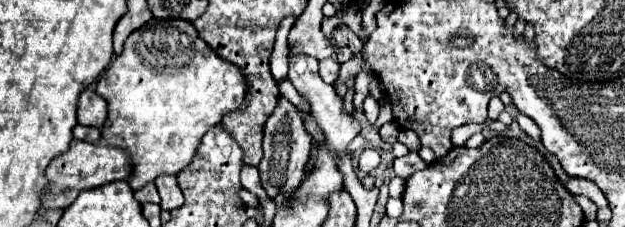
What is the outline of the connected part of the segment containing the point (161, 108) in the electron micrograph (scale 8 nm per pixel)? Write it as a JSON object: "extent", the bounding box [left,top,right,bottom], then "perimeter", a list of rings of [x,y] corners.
{"extent":[96,19,246,191],"perimeter":[[[152,19],[146,27],[128,35],[122,53],[116,55],[98,77],[96,93],[108,103],[108,119],[100,129],[102,141],[130,153],[132,173],[126,181],[132,191],[138,191],[158,175],[176,175],[190,163],[202,135],[218,125],[226,113],[236,111],[242,105],[246,97],[246,79],[236,65],[218,57],[206,41],[200,39],[190,21]]]}

